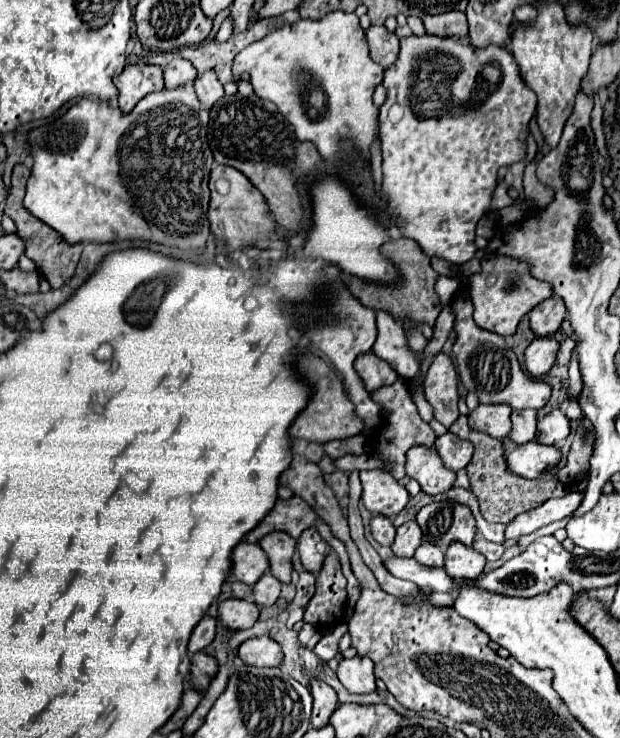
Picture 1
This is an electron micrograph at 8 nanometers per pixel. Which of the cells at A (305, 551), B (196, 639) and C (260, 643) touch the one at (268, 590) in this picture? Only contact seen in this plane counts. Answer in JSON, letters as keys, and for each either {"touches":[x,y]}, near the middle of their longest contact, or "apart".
{"A":"apart","B":"apart","C":"apart"}

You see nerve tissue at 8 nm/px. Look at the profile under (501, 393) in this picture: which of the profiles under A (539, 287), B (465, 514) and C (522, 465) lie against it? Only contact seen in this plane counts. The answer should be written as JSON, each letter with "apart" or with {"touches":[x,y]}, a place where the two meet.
{"A":{"touches":[474,319]},"B":"apart","C":"apart"}

